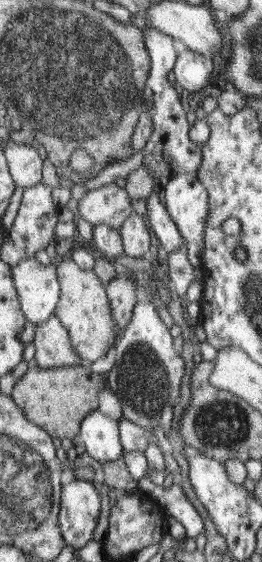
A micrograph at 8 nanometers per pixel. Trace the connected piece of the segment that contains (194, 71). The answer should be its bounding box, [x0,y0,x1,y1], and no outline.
[173,50,215,93]

